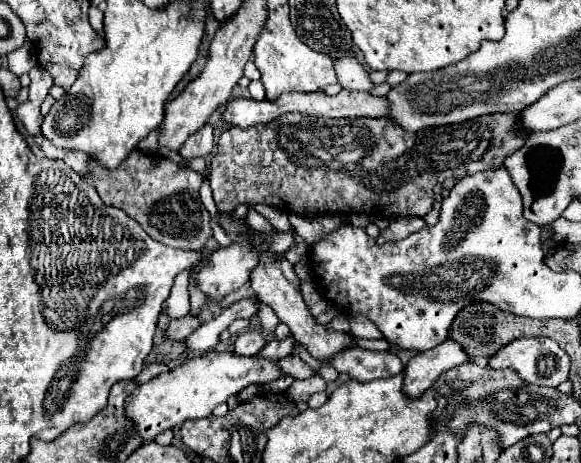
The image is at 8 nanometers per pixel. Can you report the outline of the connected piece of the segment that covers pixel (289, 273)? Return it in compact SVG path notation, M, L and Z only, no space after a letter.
M265 251L261 257L259 257L259 265L253 269L251 273L251 289L255 291L255 295L267 303L269 307L273 307L273 311L277 313L277 317L289 325L293 337L305 345L311 355L325 363L327 359L333 359L337 353L349 349L349 347L355 347L355 335L353 333L343 333L343 331L335 331L327 325L319 325L315 323L315 319L309 315L303 299L301 299L301 289L299 289L299 279L293 271L293 265L283 257L283 255L275 255L271 251Z

